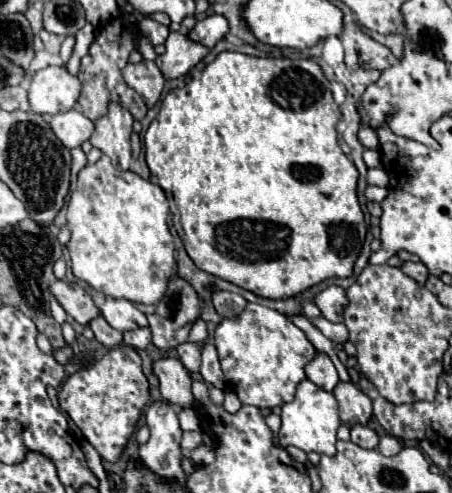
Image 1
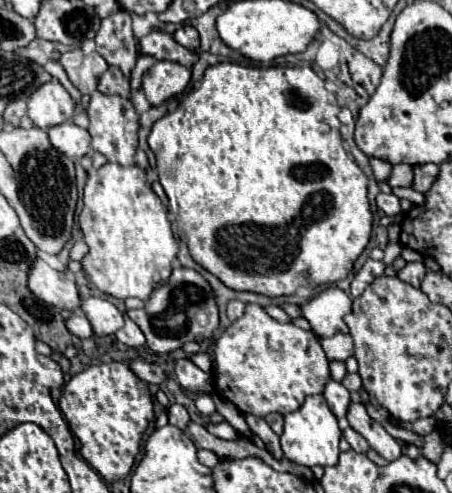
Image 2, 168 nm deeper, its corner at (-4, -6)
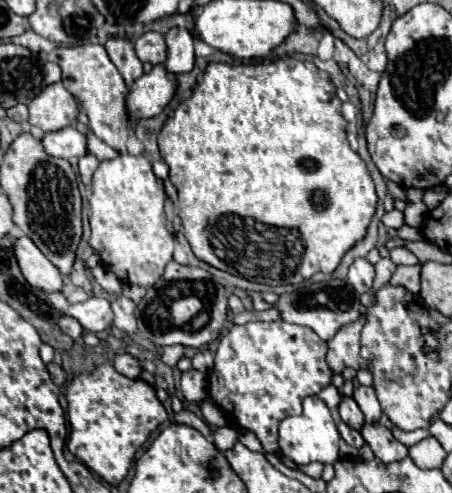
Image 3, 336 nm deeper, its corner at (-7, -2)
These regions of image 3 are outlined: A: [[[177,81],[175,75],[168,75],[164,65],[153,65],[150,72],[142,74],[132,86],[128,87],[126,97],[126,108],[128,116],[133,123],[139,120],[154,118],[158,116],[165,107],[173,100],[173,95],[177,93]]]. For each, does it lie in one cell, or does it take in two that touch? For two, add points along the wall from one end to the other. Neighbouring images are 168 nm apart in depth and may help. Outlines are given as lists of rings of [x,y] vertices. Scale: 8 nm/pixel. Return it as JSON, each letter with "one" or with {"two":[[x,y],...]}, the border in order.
{"A":"one"}

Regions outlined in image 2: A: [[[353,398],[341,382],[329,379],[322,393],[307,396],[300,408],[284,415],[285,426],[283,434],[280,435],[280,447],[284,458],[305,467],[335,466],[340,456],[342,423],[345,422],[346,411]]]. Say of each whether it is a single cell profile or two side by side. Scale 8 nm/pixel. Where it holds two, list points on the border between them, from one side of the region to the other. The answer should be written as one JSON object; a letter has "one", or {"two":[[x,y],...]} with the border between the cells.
{"A":{"two":[[322,392],[326,404],[341,423]]}}

